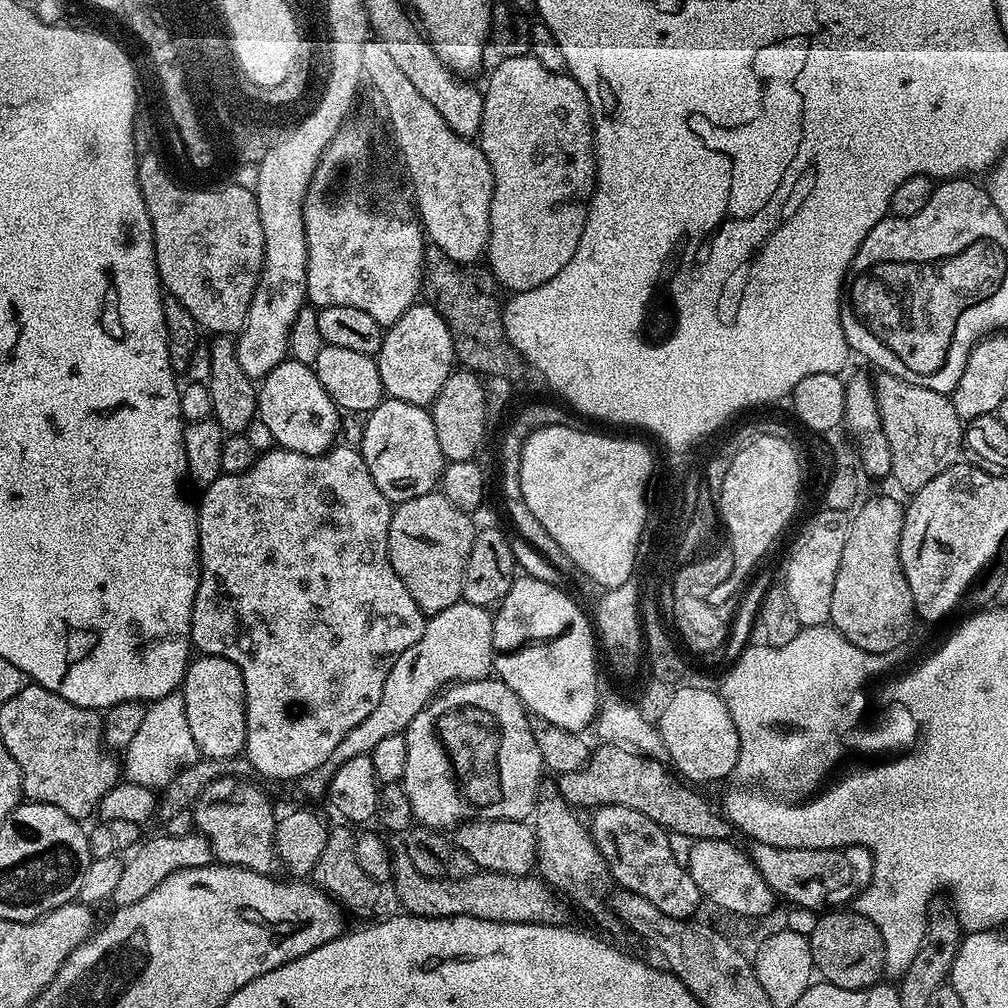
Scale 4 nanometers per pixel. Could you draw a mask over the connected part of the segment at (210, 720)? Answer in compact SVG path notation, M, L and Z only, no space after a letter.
M197 655L184 672L182 691L190 734L194 734L194 746L198 746L201 757L221 760L241 755L246 742L246 686L242 670L221 656Z

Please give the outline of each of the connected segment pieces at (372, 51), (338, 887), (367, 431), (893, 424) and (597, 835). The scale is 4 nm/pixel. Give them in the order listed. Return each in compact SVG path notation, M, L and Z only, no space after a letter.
M370 38L362 46L362 66L364 76L372 79L380 100L384 103L384 112L388 115L388 124L392 127L392 136L396 139L396 148L404 159L404 168L408 171L408 180L412 183L411 195L418 213L419 223L431 247L440 248L446 258L465 266L475 265L476 259L485 255L490 234L490 198L492 197L492 171L490 162L482 154L479 143L467 136L454 134L450 126L446 126L446 118L418 94L418 90L402 74L402 69L390 59L391 53L381 40Z
M329 827L326 846L322 849L322 855L314 866L310 877L311 883L322 889L327 896L331 896L345 913L357 916L360 922L379 922L389 920L391 916L401 911L400 901L396 898L395 888L388 884L379 884L358 866L358 854L356 853L357 833L351 827Z
M385 398L376 409L367 413L365 420L368 421L364 424L358 451L366 462L366 470L370 470L370 478L374 478L374 486L382 490L387 500L399 502L437 491L446 461L442 454L442 446L438 446L438 430L434 430L432 413L425 405Z
M880 372L874 383L882 430L892 455L891 479L914 494L961 459L965 425L945 393L914 386L889 372Z
M607 804L604 807L597 808L591 816L593 816L592 824L590 820L588 829L592 834L592 841L598 846L609 875L613 876L621 889L643 896L655 904L659 910L676 919L688 920L695 915L693 913L699 904L702 904L700 891L687 867L683 863L678 864L672 846L673 839L664 828L658 826L652 819L647 818L646 814L642 814L641 811L617 804Z

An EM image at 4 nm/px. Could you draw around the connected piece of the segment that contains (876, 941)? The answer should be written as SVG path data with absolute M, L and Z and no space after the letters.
M828 910L807 933L813 966L821 981L842 986L851 992L872 988L884 976L884 943L878 926L858 910Z

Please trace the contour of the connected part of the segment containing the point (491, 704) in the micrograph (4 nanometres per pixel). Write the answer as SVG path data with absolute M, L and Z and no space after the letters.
M485 678L483 680L461 680L455 684L448 685L435 700L428 703L422 711L410 722L407 732L403 733L406 738L406 774L402 781L406 790L406 798L410 798L410 810L412 819L417 825L425 828L435 828L437 830L452 830L457 824L464 823L465 820L523 820L527 821L535 813L536 801L542 777L546 769L542 754L538 754L538 742L534 742L532 725L529 713L524 704L498 678Z

